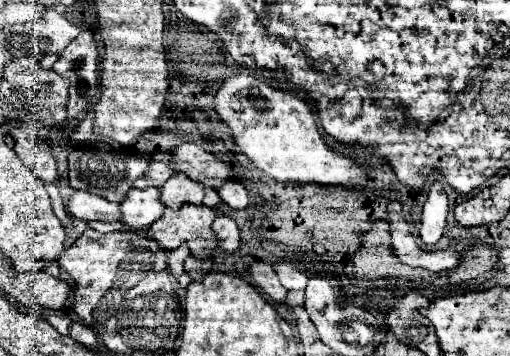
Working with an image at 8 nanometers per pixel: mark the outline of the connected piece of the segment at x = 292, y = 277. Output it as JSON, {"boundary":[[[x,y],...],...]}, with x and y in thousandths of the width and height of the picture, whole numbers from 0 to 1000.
{"boundary":[[[559,736],[539,742],[535,753],[539,753],[551,798],[555,798],[563,815],[598,815],[598,798],[606,792],[602,770],[578,758],[575,747],[567,747],[567,742],[559,742]]]}

